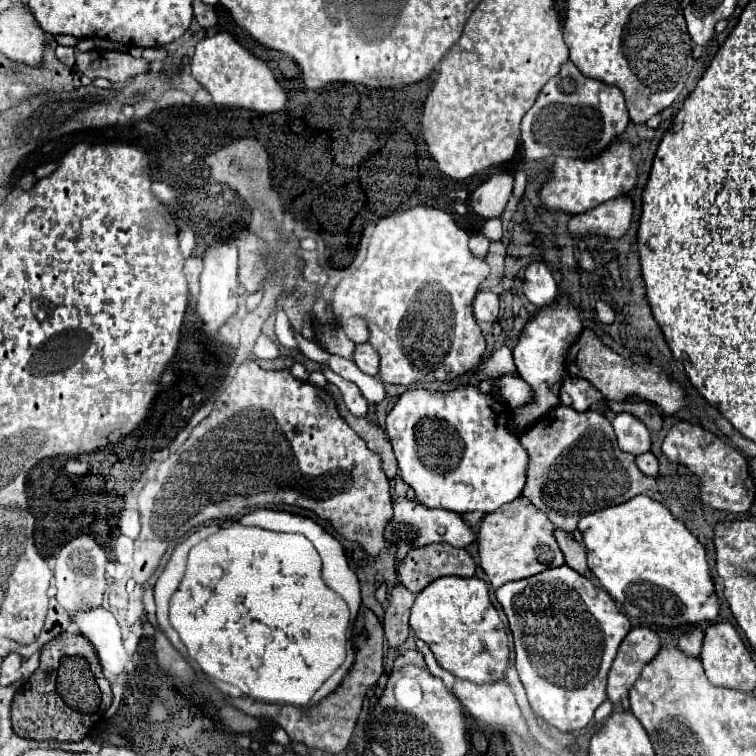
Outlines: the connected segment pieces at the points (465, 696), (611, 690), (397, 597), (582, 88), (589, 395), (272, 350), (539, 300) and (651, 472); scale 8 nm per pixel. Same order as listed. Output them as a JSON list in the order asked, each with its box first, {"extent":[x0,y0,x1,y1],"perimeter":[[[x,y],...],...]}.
[{"extent":[452,679,534,743],"perimeter":[[[458,679],[452,685],[452,693],[468,709],[468,713],[480,723],[498,729],[512,729],[524,741],[534,743],[516,705],[516,697],[510,685],[506,683],[506,679],[500,679],[500,683],[488,683],[488,687],[480,687],[476,683]]]},{"extent":[608,627,660,703],"perimeter":[[[632,627],[620,643],[618,655],[608,675],[608,699],[612,703],[622,701],[634,679],[640,675],[646,663],[650,663],[660,651],[658,635],[648,627]]]},{"extent":[384,585,416,647],"perimeter":[[[394,585],[388,597],[388,607],[384,613],[384,631],[386,631],[386,641],[390,647],[400,647],[408,635],[410,635],[410,607],[414,603],[416,595],[410,593],[404,585]]]},{"extent":[520,63,628,161],"perimeter":[[[566,63],[566,67],[544,85],[540,97],[524,115],[520,123],[522,149],[524,155],[534,161],[546,161],[552,157],[590,159],[606,151],[618,137],[622,137],[628,123],[628,109],[618,87],[584,79],[572,63]]]},{"extent":[560,377,602,411],"perimeter":[[[566,377],[560,387],[560,401],[564,405],[574,407],[576,411],[586,411],[592,403],[600,401],[602,395],[598,389],[594,389],[588,381],[578,377]]]},{"extent":[254,335,278,359],"perimeter":[[[260,335],[254,345],[254,355],[256,355],[256,359],[276,359],[278,345],[272,339],[268,339],[266,335]]]},{"extent":[524,261,558,309],"perimeter":[[[534,261],[528,265],[524,279],[524,295],[536,309],[544,309],[556,301],[558,287],[550,269],[544,263]]]},{"extent":[636,451,658,477],"perimeter":[[[650,451],[644,453],[644,455],[638,455],[636,457],[636,465],[648,477],[656,477],[658,475],[658,459]]]}]

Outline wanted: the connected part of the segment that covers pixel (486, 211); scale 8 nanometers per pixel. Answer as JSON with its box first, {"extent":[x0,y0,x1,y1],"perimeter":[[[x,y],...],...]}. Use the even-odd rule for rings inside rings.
{"extent":[472,173,514,219],"perimeter":[[[510,173],[494,175],[490,181],[480,185],[472,193],[472,209],[474,209],[474,213],[484,217],[484,219],[500,217],[504,213],[504,209],[506,209],[512,187],[514,187],[514,177]]]}

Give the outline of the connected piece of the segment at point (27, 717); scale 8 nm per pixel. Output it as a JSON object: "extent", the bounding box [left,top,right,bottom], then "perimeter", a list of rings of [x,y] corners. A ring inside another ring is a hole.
{"extent":[12,655,100,741],"perimeter":[[[40,655],[38,671],[20,687],[12,703],[12,729],[16,735],[36,741],[50,741],[50,739],[82,741],[92,729],[92,725],[100,719],[98,711],[96,715],[84,715],[82,711],[76,711],[76,707],[68,707],[68,703],[60,699],[60,691],[56,691],[58,669],[60,669],[60,655]],[[62,717],[64,717],[64,725],[62,725]]]}

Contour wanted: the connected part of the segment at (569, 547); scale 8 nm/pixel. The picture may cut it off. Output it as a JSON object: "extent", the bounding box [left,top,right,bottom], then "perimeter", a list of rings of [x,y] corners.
{"extent":[554,529,592,577],"perimeter":[[[554,529],[554,537],[566,557],[566,565],[572,567],[574,571],[578,573],[584,573],[586,577],[590,577],[592,573],[588,573],[588,565],[586,565],[586,551],[584,551],[584,545],[576,543],[572,533],[568,531],[562,531],[562,529]]]}

